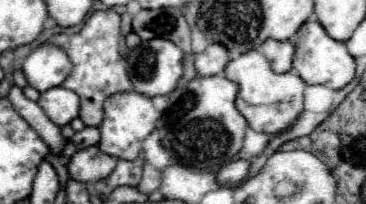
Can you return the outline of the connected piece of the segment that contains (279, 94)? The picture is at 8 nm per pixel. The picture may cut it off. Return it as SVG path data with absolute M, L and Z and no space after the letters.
M247 51L237 59L231 59L225 67L225 77L239 85L237 93L237 109L247 119L253 131L263 133L281 133L287 129L291 121L295 121L303 111L303 91L307 83L295 73L273 73L271 65L259 51Z

